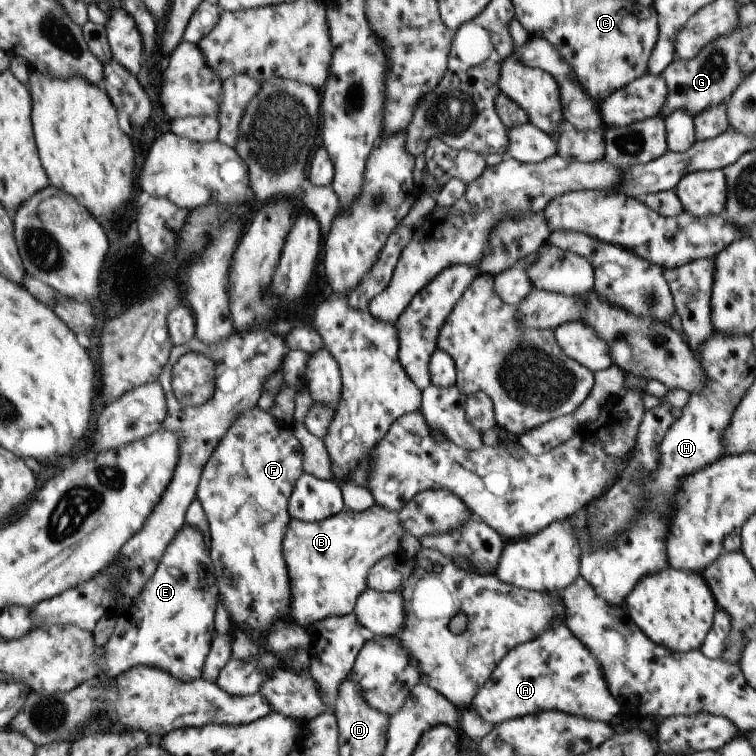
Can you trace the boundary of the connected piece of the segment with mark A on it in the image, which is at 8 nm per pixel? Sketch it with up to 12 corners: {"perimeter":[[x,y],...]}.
{"perimeter":[[559,619],[509,650],[468,708],[491,726],[619,713]]}

